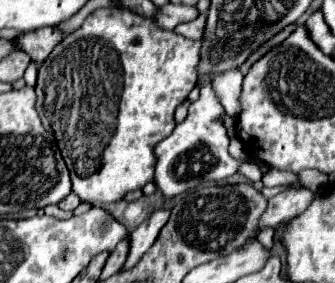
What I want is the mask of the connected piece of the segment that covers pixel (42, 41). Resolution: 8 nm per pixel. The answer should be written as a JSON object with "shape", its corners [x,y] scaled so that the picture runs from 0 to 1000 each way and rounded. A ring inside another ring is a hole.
{"shape":[[[119,99],[107,113],[84,113],[60,134],[48,134],[54,163],[90,191],[96,212],[107,212],[113,226],[125,226],[143,191],[155,184],[155,170],[185,141],[191,127],[173,120],[167,99]]]}

